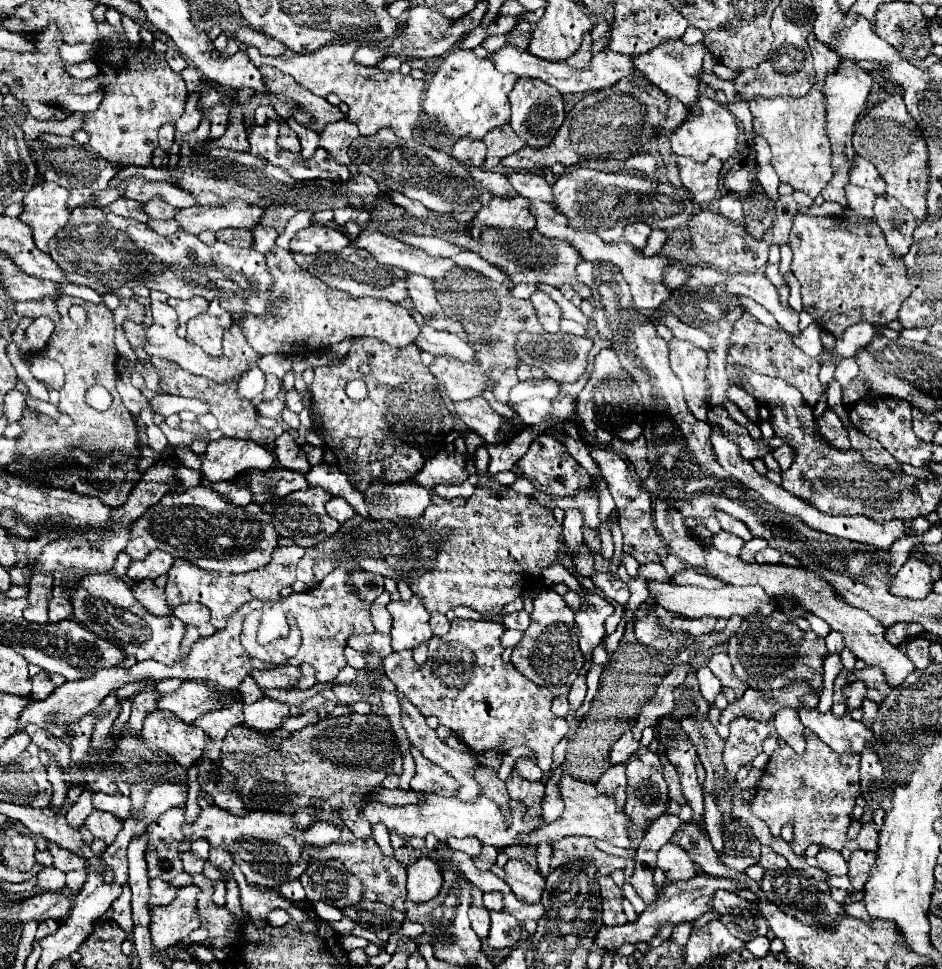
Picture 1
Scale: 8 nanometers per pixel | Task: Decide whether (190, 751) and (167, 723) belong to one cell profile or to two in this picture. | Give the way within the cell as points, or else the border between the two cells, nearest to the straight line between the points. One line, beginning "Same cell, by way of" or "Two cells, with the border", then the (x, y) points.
Same cell, by way of (177, 735)

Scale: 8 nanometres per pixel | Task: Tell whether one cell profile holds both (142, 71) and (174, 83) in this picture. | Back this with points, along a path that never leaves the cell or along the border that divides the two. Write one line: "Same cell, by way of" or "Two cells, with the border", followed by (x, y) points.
Same cell, by way of (158, 73)

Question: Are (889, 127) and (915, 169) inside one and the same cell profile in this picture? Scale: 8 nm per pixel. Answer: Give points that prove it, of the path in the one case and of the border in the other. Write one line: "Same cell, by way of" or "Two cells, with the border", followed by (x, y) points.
Same cell, by way of (903, 161)

